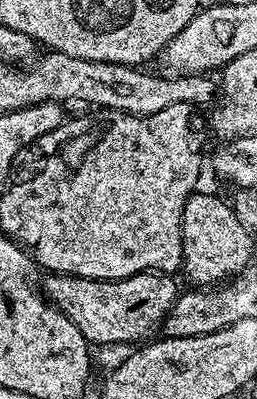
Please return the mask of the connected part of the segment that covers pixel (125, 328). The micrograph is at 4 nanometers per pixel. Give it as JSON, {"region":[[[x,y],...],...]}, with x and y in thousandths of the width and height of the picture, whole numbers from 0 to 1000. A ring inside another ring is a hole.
{"region":[[[564,679],[486,699],[354,702],[339,694],[191,684],[167,699],[167,737],[268,797],[354,865],[518,860],[638,812],[696,737],[685,697],[623,679]]]}

